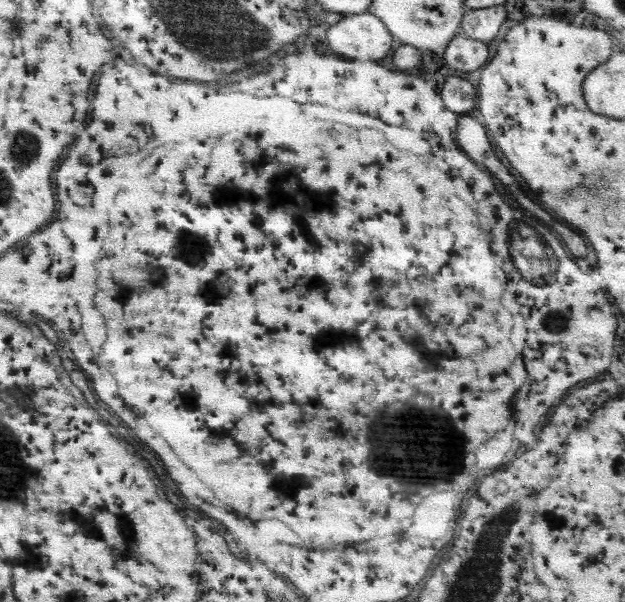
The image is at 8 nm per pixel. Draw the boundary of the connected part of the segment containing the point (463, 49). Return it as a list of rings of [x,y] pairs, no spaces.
[[[459,34],[450,38],[443,58],[449,68],[471,72],[481,68],[487,62],[487,47],[478,40]]]

